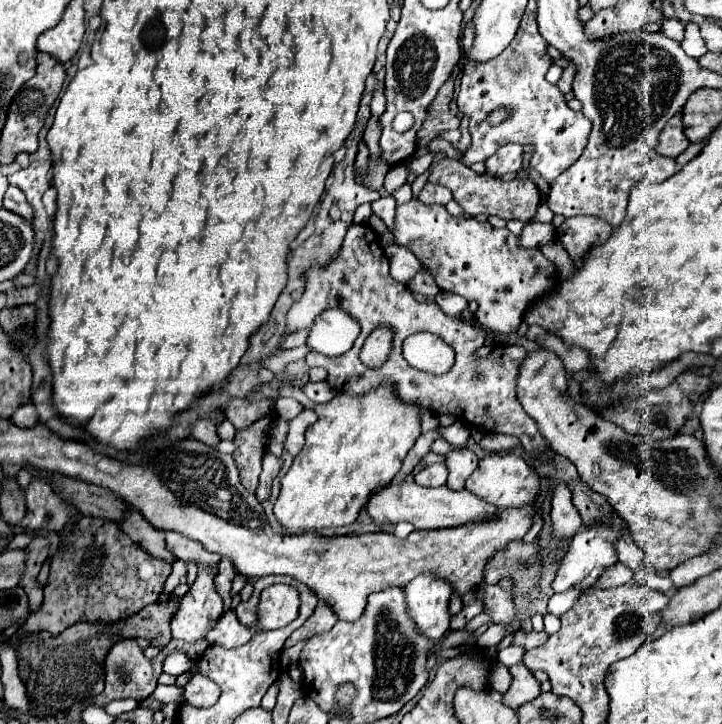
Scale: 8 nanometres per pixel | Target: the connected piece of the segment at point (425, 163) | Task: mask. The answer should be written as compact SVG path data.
M427 154L427 156L417 156L415 160L411 160L409 162L409 170L413 172L413 174L423 174L427 168L429 168L429 164L431 164L431 160L433 160L433 154Z

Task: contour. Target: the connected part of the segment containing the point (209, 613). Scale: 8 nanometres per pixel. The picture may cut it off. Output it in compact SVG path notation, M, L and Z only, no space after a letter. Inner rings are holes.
M199 564L197 580L191 590L181 598L181 608L171 620L173 638L195 642L205 636L215 620L223 614L223 600L215 590L217 568Z

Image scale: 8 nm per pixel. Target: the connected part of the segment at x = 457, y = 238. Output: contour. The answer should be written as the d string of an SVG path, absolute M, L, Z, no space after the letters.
M419 200L397 206L395 238L431 268L441 290L477 300L477 322L497 334L517 332L527 308L551 292L557 282L553 262L539 248L523 250L517 246L517 236L507 228L493 228L477 218L455 218L445 206L427 206Z

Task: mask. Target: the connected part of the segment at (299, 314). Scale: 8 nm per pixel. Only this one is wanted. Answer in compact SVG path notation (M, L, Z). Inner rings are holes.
M351 224L339 254L329 262L329 266L327 268L315 266L305 272L305 288L299 294L299 298L295 298L295 302L287 312L285 336L307 328L309 324L313 324L313 316L329 308L341 308L349 312L361 324L361 334L349 352L337 358L309 354L309 366L325 368L327 382L337 394L343 392L367 394L371 388L379 386L381 380L391 382L395 384L395 392L403 400L415 402L439 416L441 414L451 414L455 418L463 416L467 424L483 428L487 432L517 436L529 458L539 460L543 464L551 460L549 442L541 436L535 420L523 410L523 406L517 400L517 376L523 360L527 358L527 350L523 346L507 344L503 348L501 344L497 344L485 358L477 358L475 352L483 346L485 338L469 322L445 316L435 302L417 302L403 284L393 280L389 276L389 260L381 248L381 238L369 226ZM381 324L393 328L395 332L393 348L383 366L369 368L359 360L359 352L363 348L363 342L369 338L369 334ZM417 332L437 334L455 350L455 366L447 374L427 374L407 364L401 350L397 348L403 346L403 340L407 336Z

